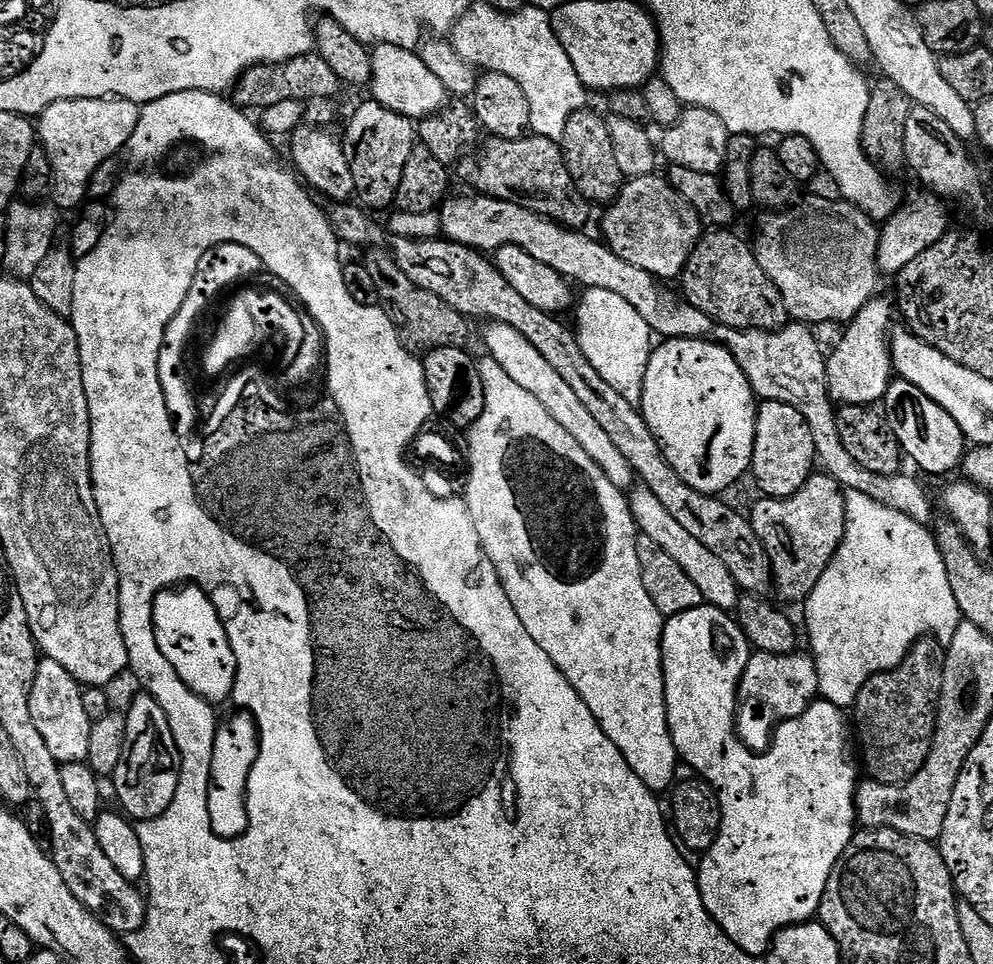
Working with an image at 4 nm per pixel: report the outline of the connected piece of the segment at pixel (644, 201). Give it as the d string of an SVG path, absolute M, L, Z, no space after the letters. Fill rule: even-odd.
M653 174L628 180L609 208L612 209L604 216L603 239L612 252L630 262L630 266L638 266L638 270L646 270L661 281L675 281L696 246L698 232L692 229L693 213L667 179Z

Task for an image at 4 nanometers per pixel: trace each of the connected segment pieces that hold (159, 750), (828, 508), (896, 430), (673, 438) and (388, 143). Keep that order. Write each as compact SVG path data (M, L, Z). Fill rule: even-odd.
M139 695L126 709L124 753L114 773L119 807L136 822L163 816L170 802L174 802L180 781L180 749L176 746L172 733L174 726L168 720L165 705L158 703L153 696Z
M813 474L792 496L760 498L750 511L754 534L768 555L774 592L784 600L803 602L840 549L846 526L846 492L833 476Z
M899 378L893 379L892 385L886 390L882 401L882 412L888 425L892 427L892 433L898 438L901 453L908 456L924 472L932 476L944 476L961 467L966 441L958 422L938 406L918 386Z
M669 340L657 343L652 350L652 356L648 360L648 369L644 379L644 389L640 395L638 405L648 428L652 431L652 436L657 444L663 449L664 459L668 465L675 470L678 478L686 482L691 488L698 492L709 494L724 494L731 484L739 482L743 476L751 469L752 451L754 450L754 438L756 437L756 410L758 407L757 397L752 394L752 387L748 384L748 379L733 358L720 344L714 344L710 340Z
M375 102L367 103L357 110L356 116L360 120L368 119L364 128L366 131L372 132L372 140L366 141L364 148L376 156L370 157L365 162L364 169L359 169L356 191L359 199L364 199L363 203L369 209L384 208L396 199L396 187L400 181L402 170L406 170L406 158L410 158L410 150L418 143L418 132L413 121L406 119L402 114L386 110ZM387 132L392 132L392 140L388 140Z

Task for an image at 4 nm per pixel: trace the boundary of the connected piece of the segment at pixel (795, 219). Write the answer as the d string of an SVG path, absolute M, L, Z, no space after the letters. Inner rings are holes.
M807 203L765 215L768 217L760 224L756 244L754 240L754 255L770 282L778 286L793 321L844 326L877 295L878 232L863 214L843 212L840 206Z

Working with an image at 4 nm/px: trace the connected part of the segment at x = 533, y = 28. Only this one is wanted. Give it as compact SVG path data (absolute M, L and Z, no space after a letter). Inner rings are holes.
M473 2L469 8L464 11L460 20L457 20L456 23L452 25L450 43L453 50L456 51L467 64L472 65L473 68L477 70L498 70L502 74L506 74L510 78L514 78L514 82L518 82L518 86L522 86L522 91L526 93L526 102L530 102L530 114L532 115L531 131L535 133L535 135L545 136L551 140L556 140L557 138L563 137L564 127L570 118L570 114L581 111L581 109L587 105L584 103L587 102L588 96L590 96L589 89L585 88L583 82L581 82L581 80L578 78L578 74L574 70L574 62L570 62L570 58L566 54L566 50L562 50L562 42L558 42L556 32L552 28L551 15L549 15L545 9L526 6L517 12L506 13L494 10L494 6L490 6L486 2Z

